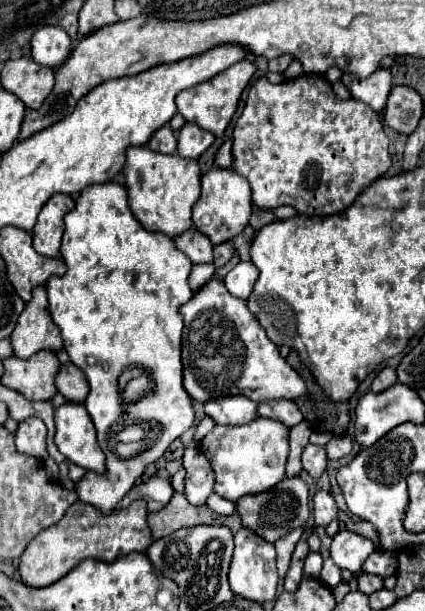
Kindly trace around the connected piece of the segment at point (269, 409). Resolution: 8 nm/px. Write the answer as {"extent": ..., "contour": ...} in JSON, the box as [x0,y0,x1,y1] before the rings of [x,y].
{"extent":[258,400,304,428],"contour":[[[278,400],[278,402],[262,402],[258,404],[258,414],[264,418],[272,418],[282,422],[288,428],[294,428],[296,424],[300,424],[304,420],[304,416],[300,414],[300,410],[296,408],[294,402],[290,400]]]}

